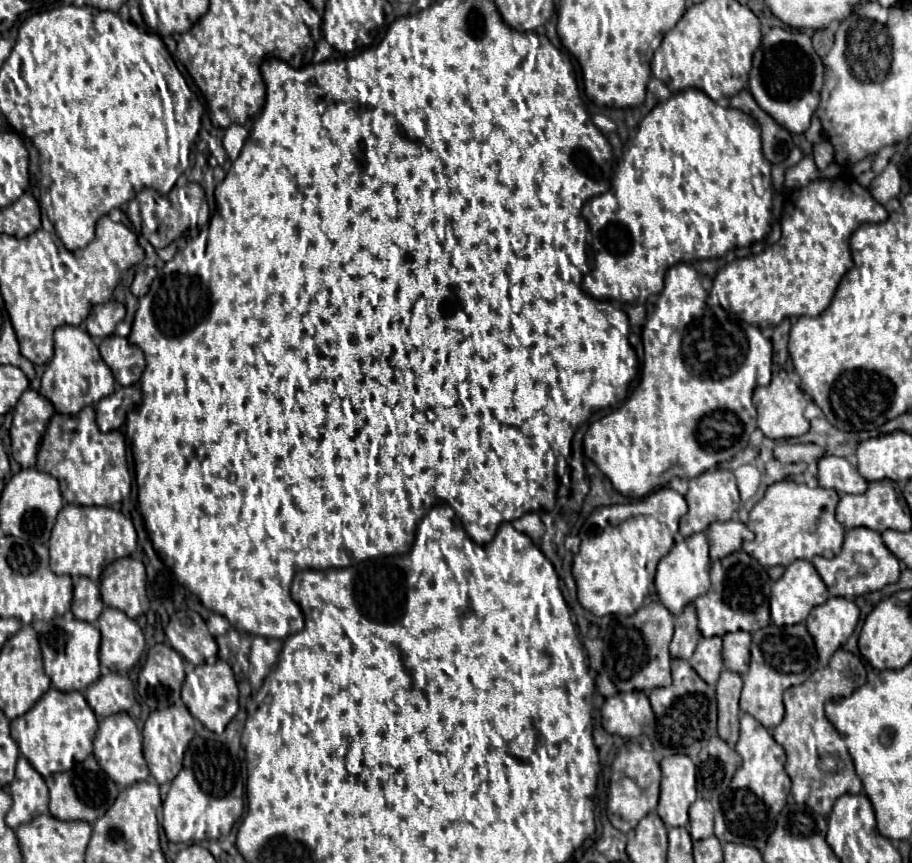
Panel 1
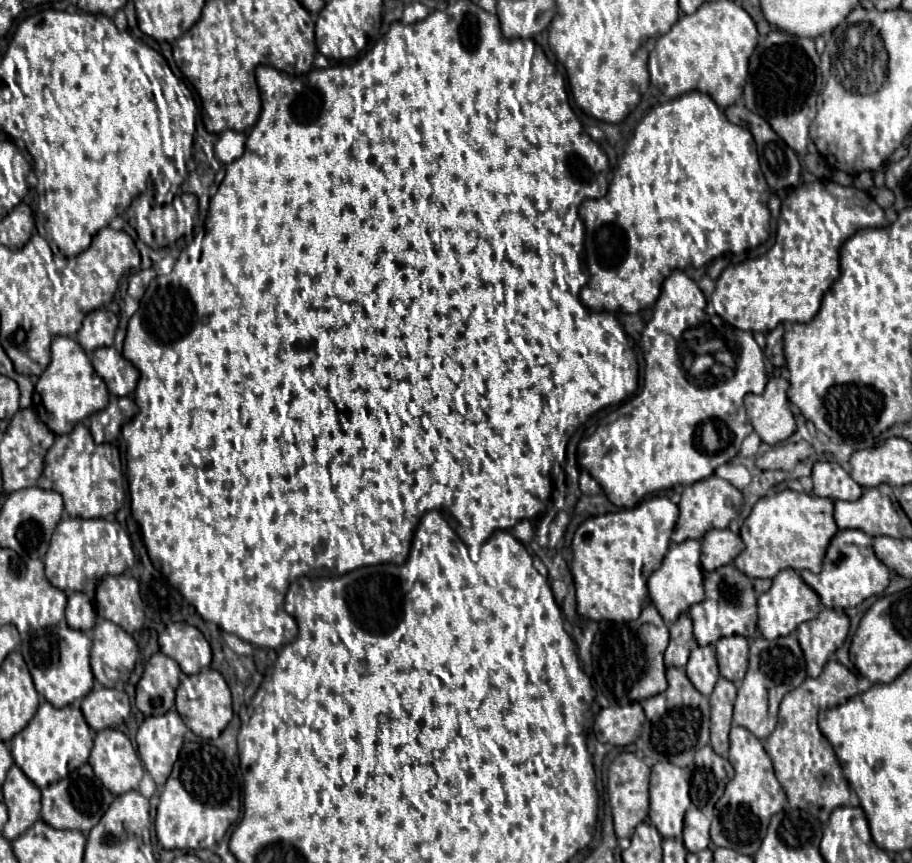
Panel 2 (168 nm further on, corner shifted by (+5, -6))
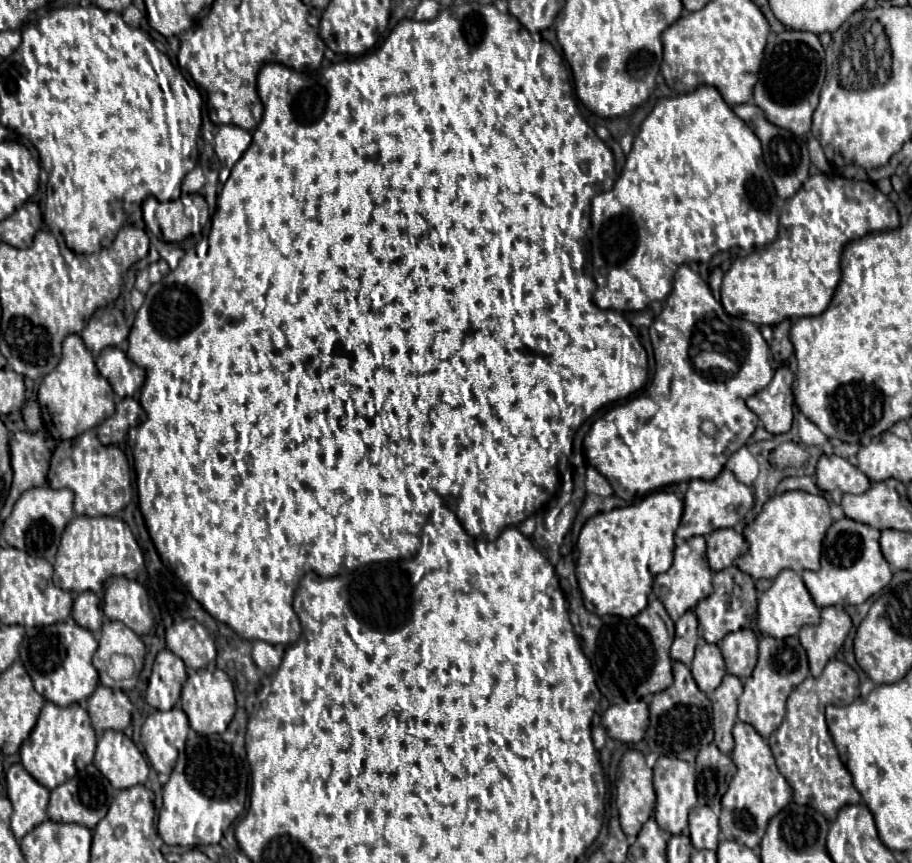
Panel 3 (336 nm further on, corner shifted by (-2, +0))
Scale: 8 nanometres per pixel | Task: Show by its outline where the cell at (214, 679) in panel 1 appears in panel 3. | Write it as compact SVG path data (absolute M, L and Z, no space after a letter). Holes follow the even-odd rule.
M217 667L191 671L187 677L187 683L183 685L181 705L183 705L183 711L187 713L191 729L195 729L199 735L223 733L235 715L235 691L229 675Z

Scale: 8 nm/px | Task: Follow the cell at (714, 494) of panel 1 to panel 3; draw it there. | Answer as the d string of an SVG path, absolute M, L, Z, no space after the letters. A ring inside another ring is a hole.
M723 469L723 473L713 481L701 481L701 479L691 481L683 503L685 503L685 511L681 517L681 525L677 527L677 535L689 539L695 535L707 535L715 529L727 529L743 521L745 513L753 507L755 497L745 483L739 483L731 471Z

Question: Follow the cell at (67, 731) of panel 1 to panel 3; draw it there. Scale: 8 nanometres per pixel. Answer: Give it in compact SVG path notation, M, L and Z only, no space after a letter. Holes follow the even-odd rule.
M45 703L39 721L29 735L29 739L21 745L21 763L23 767L47 789L55 789L63 783L67 783L79 769L85 769L93 761L95 753L95 743L97 735L91 727L89 715L83 707L71 705L67 709L55 705L55 703Z

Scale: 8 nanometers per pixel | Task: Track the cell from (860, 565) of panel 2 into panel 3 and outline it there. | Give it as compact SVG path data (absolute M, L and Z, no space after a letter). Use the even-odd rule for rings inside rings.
M839 519L827 529L823 539L823 555L819 571L803 571L803 581L817 607L847 607L861 605L871 595L879 593L891 581L891 567L879 549L879 529L857 523L853 519Z

